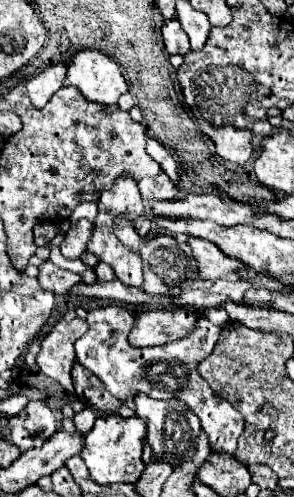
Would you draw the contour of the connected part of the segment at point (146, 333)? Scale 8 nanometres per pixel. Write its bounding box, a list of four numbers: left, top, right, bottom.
[130,308,198,346]

